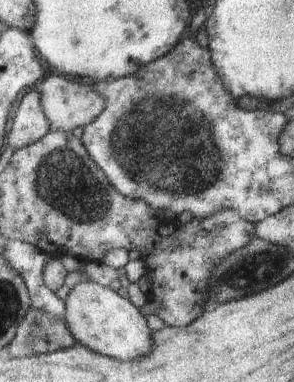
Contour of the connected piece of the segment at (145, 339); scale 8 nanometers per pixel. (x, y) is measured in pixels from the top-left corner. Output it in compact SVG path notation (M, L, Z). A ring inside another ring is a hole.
M85 277L64 300L64 320L78 343L122 362L146 356L152 348L152 332L140 310L130 300L120 298L114 287L102 286Z

